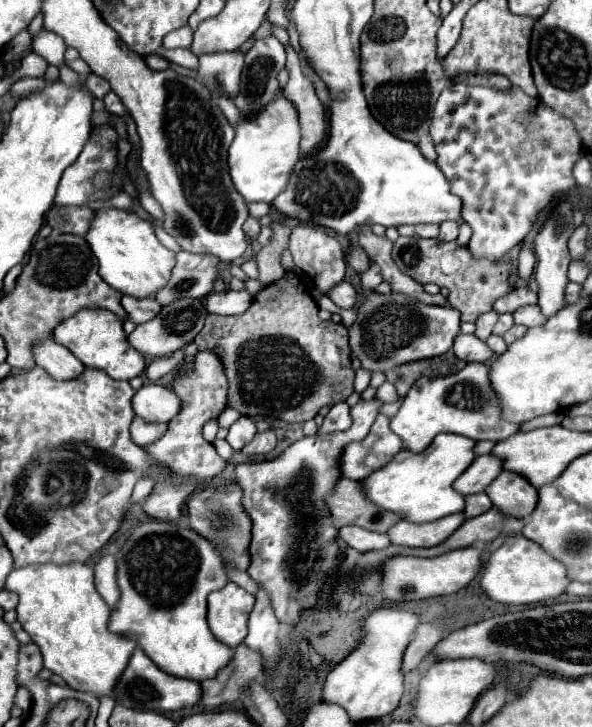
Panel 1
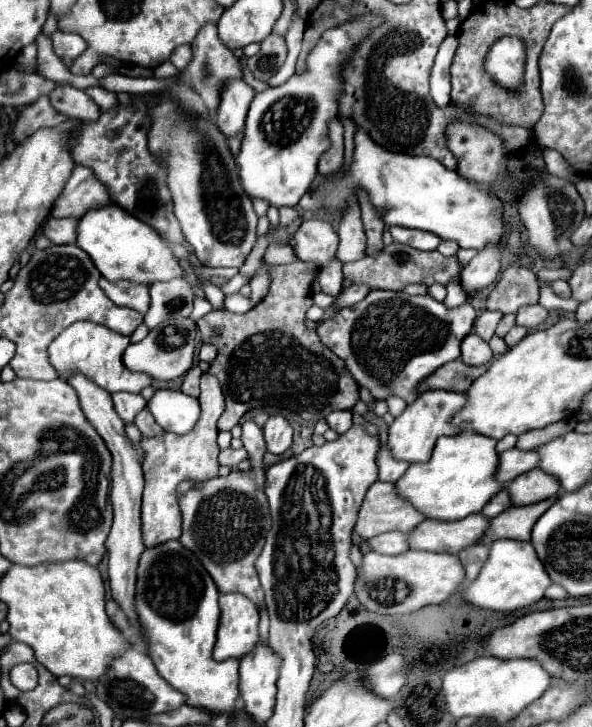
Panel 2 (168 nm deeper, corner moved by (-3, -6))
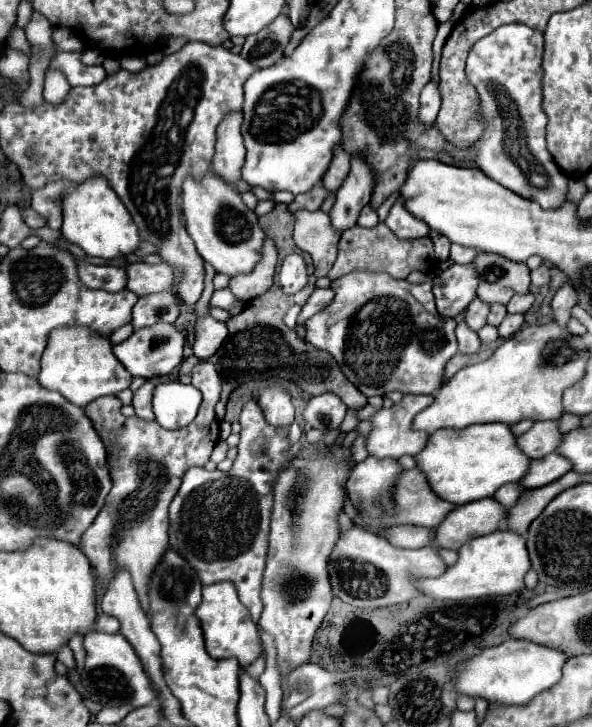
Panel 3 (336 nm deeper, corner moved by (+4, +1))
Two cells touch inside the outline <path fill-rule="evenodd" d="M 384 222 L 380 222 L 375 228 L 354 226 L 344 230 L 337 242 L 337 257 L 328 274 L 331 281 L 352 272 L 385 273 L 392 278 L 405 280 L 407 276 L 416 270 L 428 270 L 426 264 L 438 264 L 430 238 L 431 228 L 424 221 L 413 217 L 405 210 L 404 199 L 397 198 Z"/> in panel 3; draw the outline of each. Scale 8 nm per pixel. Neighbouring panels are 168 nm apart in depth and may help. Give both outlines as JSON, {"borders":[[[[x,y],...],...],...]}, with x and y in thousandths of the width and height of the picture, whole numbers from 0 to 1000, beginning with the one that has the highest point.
{"borders":[[[[671,272],[654,300],[647,305],[662,316],[672,327],[681,330],[701,330],[704,327],[726,326],[728,314],[718,309],[716,304],[698,298],[689,289],[684,289],[682,274]]],[[[642,305],[633,314],[598,311],[581,316],[569,333],[569,354],[554,377],[559,387],[595,374],[650,376],[662,382],[684,385],[688,380],[703,371],[723,371],[720,363],[740,363],[735,344],[726,326],[704,327],[701,330],[681,330],[672,327],[652,308]]]]}

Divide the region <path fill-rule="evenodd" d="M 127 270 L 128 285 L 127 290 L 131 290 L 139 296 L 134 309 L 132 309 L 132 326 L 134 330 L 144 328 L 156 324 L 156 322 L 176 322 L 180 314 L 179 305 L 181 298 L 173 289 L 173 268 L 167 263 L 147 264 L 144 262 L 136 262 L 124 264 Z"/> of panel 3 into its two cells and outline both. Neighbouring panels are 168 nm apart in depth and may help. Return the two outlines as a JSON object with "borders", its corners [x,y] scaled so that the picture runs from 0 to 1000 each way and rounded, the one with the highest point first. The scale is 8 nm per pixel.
{"borders":[[[[230,360],[209,363],[215,371],[215,399],[231,407],[257,404],[264,400],[292,398],[292,369],[282,362],[248,363]]],[[[294,398],[264,400],[236,407],[223,425],[226,454],[264,446],[264,443],[297,443],[304,432],[306,410]]]]}

